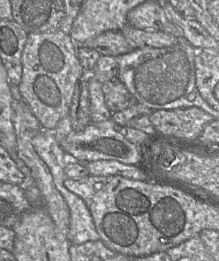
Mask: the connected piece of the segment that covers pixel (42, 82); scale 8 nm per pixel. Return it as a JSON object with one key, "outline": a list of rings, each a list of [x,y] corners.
{"outline":[[[61,30],[28,34],[21,57],[22,79],[17,87],[22,99],[48,131],[53,131],[58,122],[68,116],[75,86],[87,75],[76,55],[77,46],[70,35]]]}

